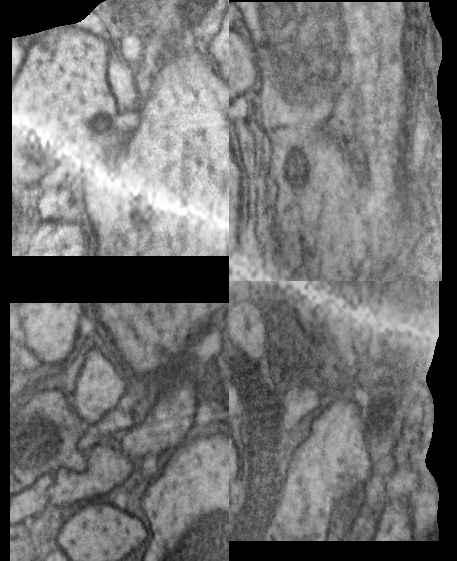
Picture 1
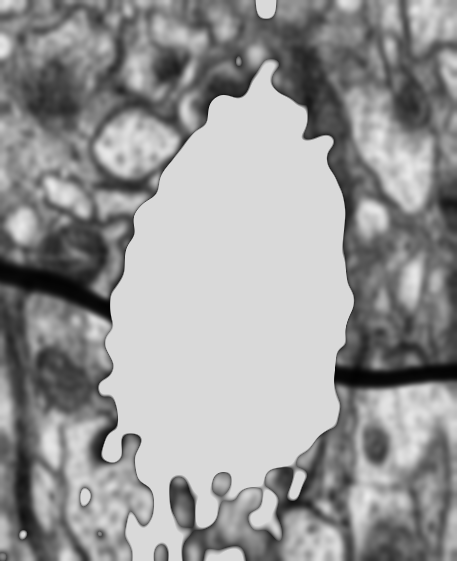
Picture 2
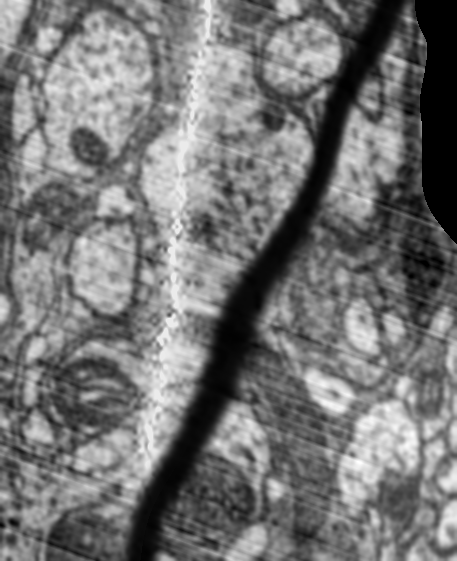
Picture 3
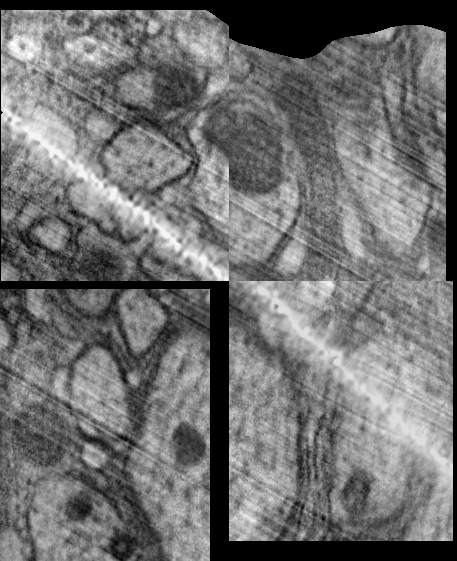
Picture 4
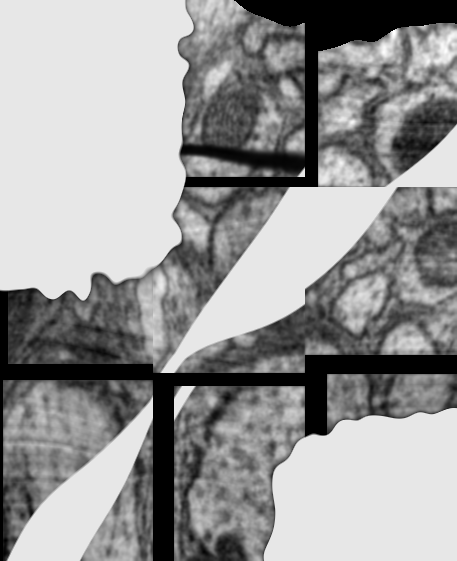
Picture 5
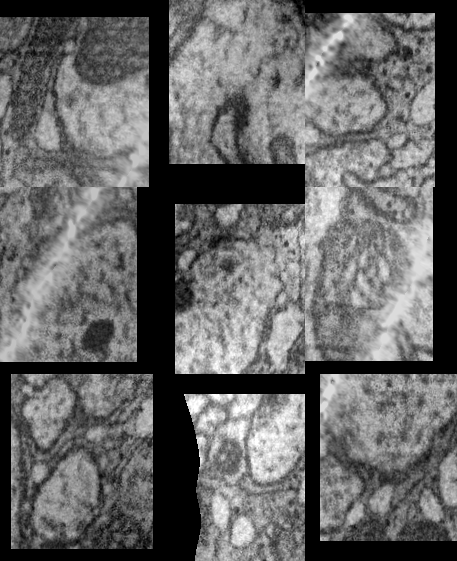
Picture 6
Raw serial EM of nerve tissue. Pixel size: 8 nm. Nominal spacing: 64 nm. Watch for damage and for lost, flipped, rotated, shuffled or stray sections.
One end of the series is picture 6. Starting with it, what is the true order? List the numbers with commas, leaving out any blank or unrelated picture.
6, 4, 1, 2, 3, 5

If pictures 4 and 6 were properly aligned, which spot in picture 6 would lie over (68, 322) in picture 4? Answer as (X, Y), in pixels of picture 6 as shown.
(116, 432)

